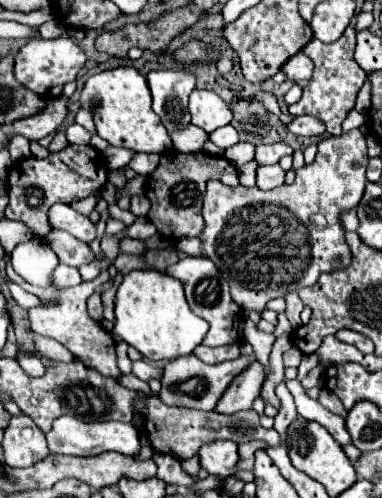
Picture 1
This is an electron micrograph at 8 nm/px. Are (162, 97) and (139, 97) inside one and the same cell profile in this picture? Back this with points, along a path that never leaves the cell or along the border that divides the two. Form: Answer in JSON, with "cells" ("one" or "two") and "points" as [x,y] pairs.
{"cells":"two","points":[[145,76],[149,91],[151,92],[153,111],[159,115],[161,123],[170,132]]}

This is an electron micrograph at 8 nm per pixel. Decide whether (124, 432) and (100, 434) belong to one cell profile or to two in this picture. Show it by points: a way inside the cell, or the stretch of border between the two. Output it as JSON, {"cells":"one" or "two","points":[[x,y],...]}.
{"cells":"one","points":[[112,435]]}

